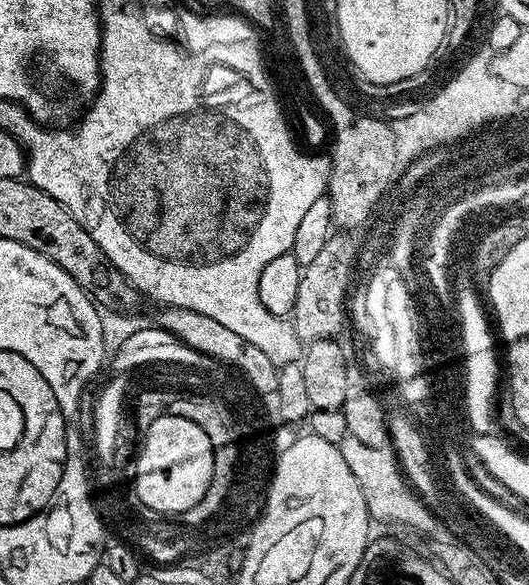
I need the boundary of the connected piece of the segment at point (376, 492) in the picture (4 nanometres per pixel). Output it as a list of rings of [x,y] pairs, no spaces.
[[[348,435],[341,439],[339,448],[347,467],[355,475],[356,482],[363,491],[364,502],[367,503],[369,516],[374,522],[395,521],[425,535],[433,534],[441,526],[436,515],[424,506],[422,500],[412,490],[408,489],[392,448],[388,446],[371,448]]]

